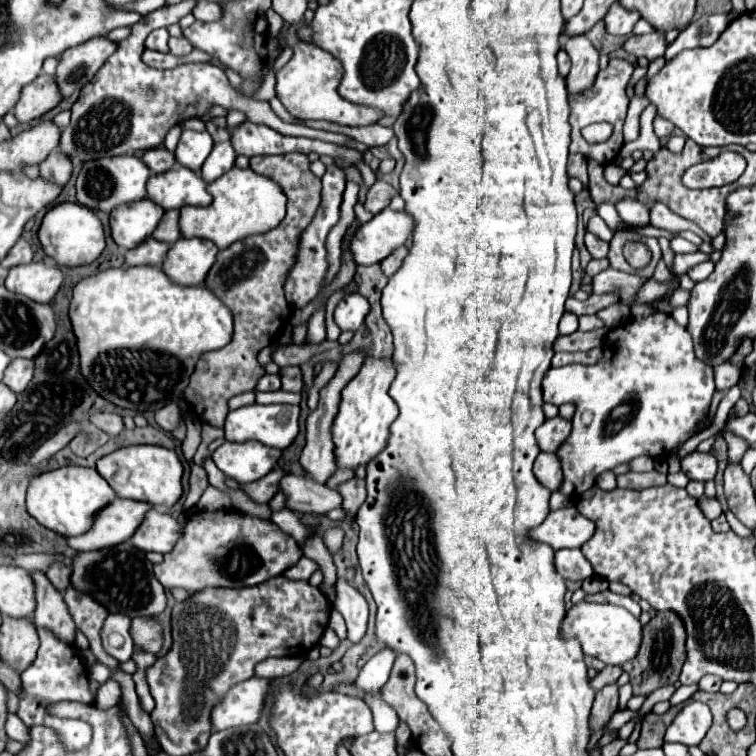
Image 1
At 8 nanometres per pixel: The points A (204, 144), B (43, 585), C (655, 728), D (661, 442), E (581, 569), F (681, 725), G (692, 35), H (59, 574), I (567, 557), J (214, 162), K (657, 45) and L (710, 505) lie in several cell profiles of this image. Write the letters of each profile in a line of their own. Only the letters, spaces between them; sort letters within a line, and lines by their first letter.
A
B
C
D
E I
F
G
H
J
K
L

